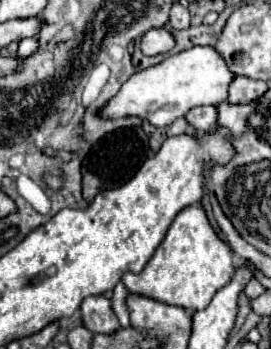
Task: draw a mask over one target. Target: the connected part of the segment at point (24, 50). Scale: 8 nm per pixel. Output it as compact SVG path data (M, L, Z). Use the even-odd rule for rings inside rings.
M34 37L22 39L22 41L18 43L18 55L20 55L20 57L30 57L36 49L38 49L38 41L36 41Z

